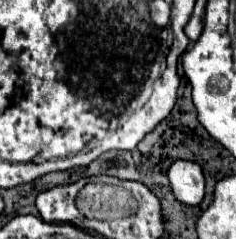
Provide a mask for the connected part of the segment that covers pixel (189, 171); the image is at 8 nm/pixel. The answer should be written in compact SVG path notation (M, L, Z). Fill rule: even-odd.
M174 161L168 179L176 199L184 205L200 205L206 195L206 183L202 175L202 167L194 161Z

